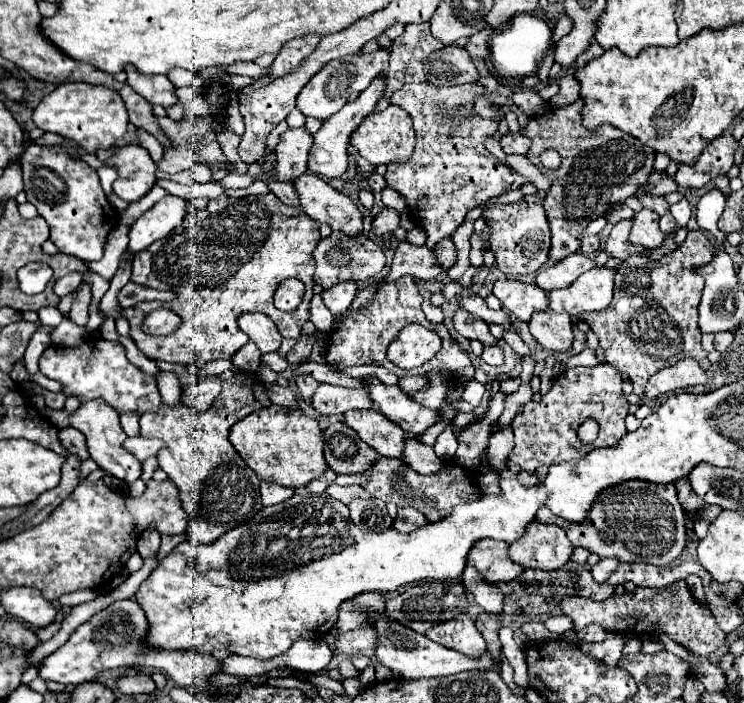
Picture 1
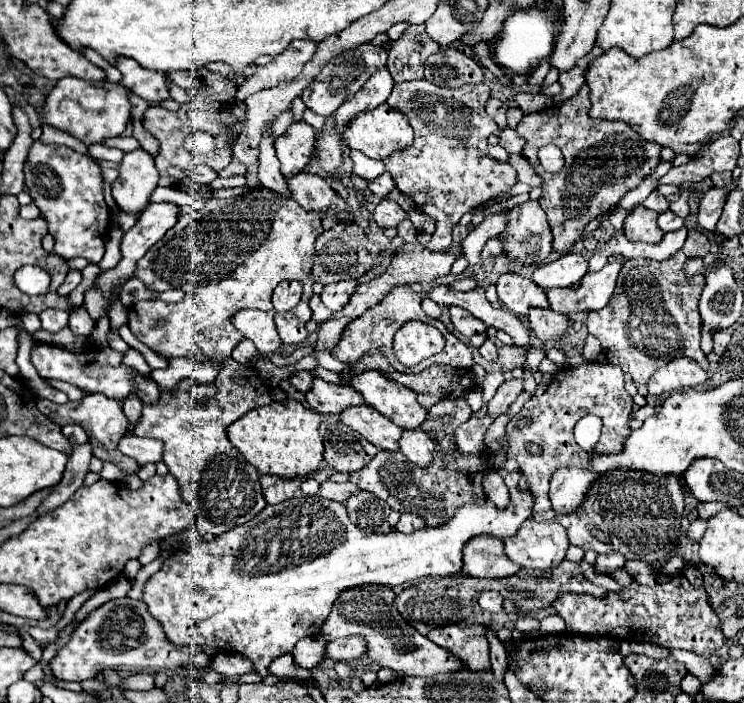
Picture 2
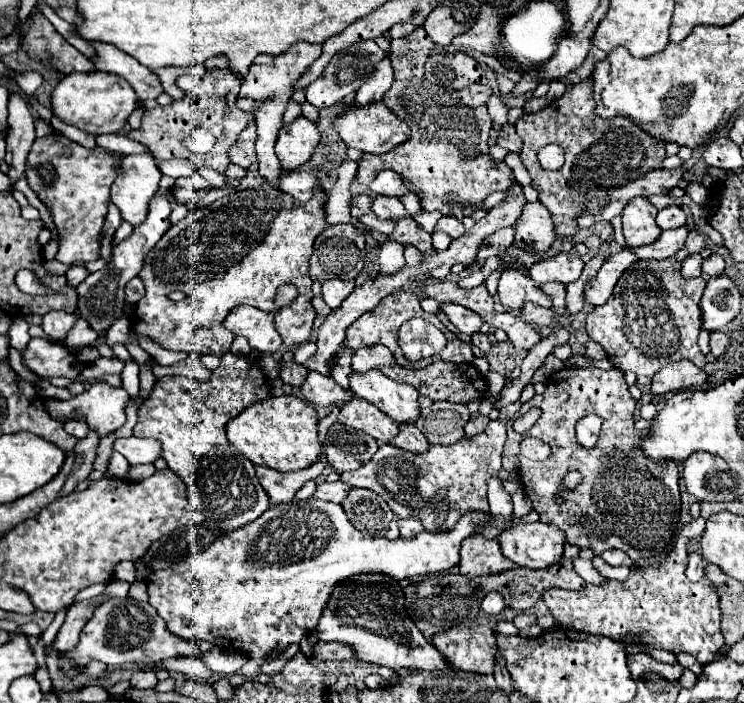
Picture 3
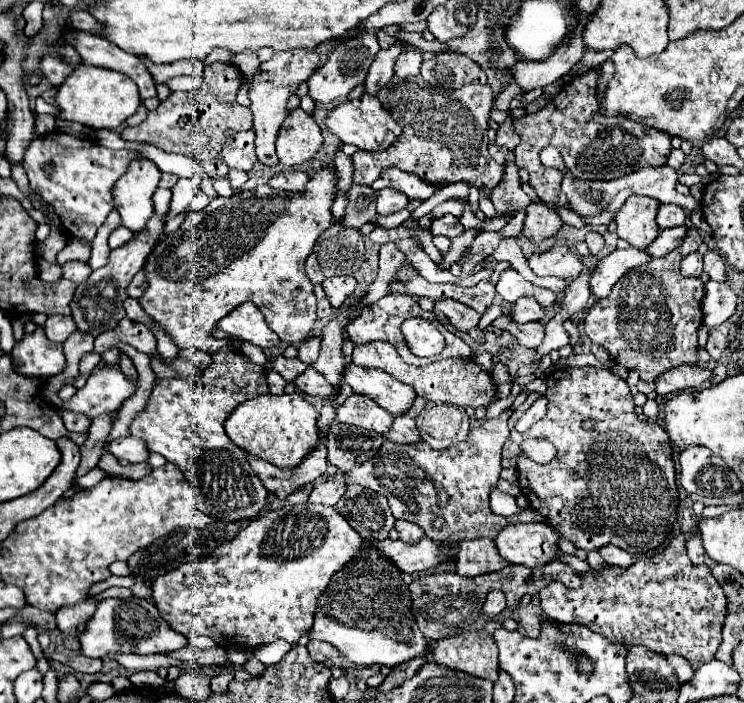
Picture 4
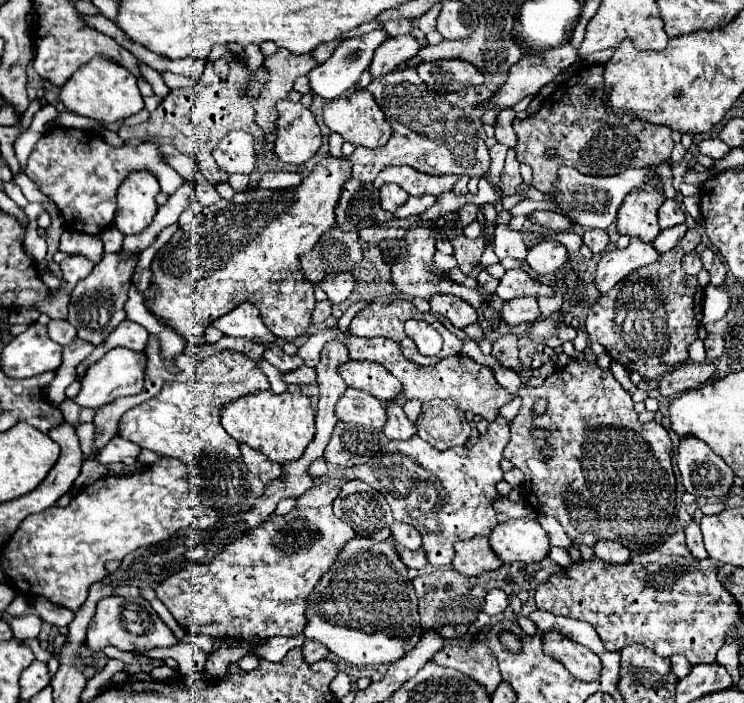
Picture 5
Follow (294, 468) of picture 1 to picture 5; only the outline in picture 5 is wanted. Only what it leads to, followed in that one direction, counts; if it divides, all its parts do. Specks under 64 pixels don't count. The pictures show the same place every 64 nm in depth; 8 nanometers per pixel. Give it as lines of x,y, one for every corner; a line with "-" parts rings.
272,390
254,392
222,406
222,426
240,444
244,442
268,456
272,462
284,464
298,460
304,448
312,442
314,410
310,398
304,394
292,394
288,390
282,394
274,394

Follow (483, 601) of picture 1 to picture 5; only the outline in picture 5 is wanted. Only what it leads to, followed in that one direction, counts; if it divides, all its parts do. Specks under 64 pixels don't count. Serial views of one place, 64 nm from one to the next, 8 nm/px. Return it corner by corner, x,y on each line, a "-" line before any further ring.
490,590
490,594
486,594
484,612
486,612
488,616
502,614
506,606
508,606
508,596
506,596
506,592
502,592
502,590

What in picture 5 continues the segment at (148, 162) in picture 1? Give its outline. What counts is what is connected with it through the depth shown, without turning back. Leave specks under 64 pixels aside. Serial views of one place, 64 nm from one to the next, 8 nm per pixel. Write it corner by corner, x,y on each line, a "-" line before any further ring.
134,172
118,190
118,210
114,226
124,234
140,234
146,230
158,210
156,196
160,192
158,180
150,172

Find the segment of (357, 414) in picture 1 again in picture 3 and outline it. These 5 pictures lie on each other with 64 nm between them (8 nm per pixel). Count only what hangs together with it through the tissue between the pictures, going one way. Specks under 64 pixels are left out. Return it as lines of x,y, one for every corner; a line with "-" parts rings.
352,398
350,402
346,402
340,408
338,422
350,428
364,430
366,434
374,436
380,444
388,444
398,432
398,424
390,416
386,416
382,410
362,398

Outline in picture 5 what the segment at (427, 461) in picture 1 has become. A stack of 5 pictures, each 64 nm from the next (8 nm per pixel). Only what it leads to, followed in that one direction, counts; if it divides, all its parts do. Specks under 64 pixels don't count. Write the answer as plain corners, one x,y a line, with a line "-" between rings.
386,402
386,424
384,424
384,434
390,440
406,440
416,434
414,422
410,422
404,414
404,410
396,402

